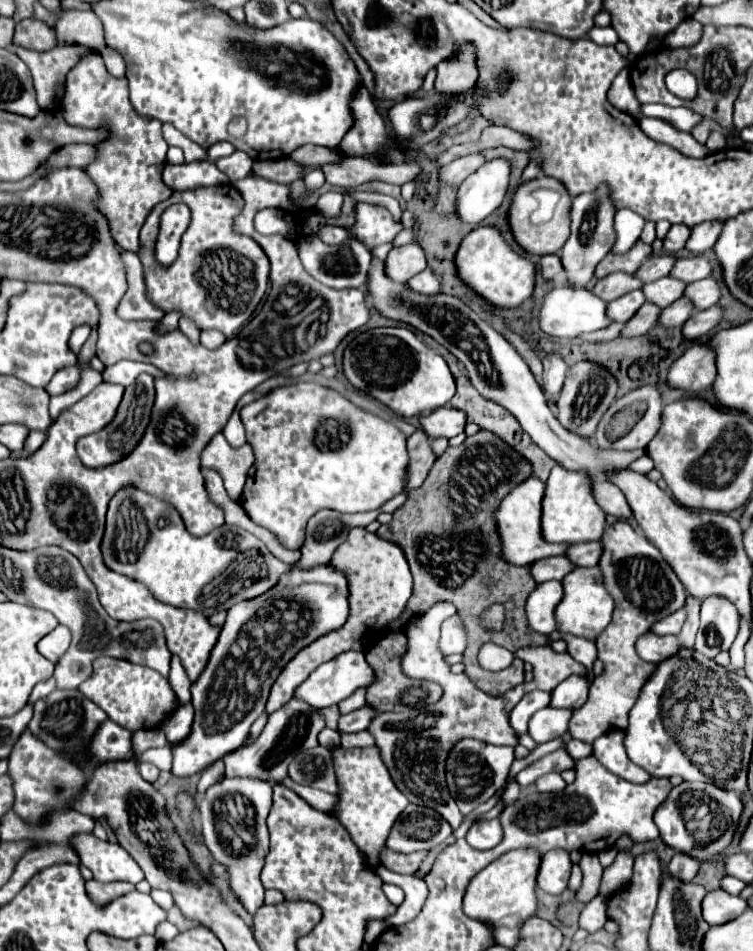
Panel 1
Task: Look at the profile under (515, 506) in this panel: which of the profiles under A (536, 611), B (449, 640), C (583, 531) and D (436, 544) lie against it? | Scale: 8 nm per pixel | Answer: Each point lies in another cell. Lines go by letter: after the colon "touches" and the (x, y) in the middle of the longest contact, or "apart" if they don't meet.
A: apart
B: apart
C: touches (540, 522)
D: touches (496, 526)

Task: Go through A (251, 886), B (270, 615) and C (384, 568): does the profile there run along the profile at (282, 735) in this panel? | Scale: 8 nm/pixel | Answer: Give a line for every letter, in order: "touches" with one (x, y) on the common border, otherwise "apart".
A: touches (250, 778)
B: touches (231, 751)
C: touches (281, 706)

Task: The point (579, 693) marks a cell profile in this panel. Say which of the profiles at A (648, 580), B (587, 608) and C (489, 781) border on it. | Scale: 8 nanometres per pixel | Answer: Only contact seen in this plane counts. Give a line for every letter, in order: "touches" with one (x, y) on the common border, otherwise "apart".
A: touches (587, 695)
B: apart
C: apart

